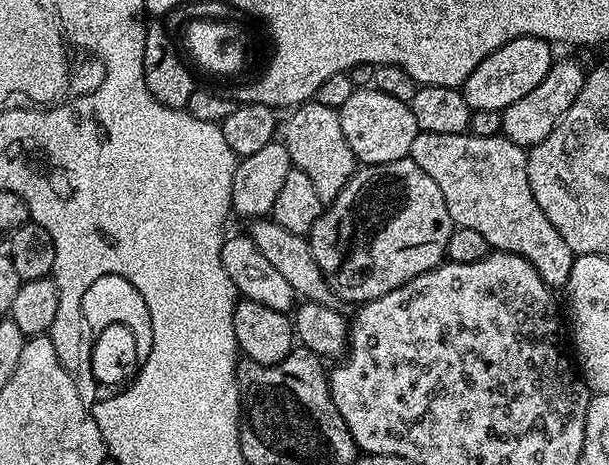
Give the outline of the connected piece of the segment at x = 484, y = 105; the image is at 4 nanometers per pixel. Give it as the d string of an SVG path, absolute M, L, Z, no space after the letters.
M543 38L509 40L509 44L485 56L485 60L481 60L481 64L477 64L473 72L469 72L461 87L465 104L469 104L472 112L477 110L501 112L506 106L513 104L513 100L521 100L521 96L533 92L533 88L537 88L537 84L541 84L541 80L545 80L545 76L551 71L553 61L551 50L553 50L552 43L546 42Z

